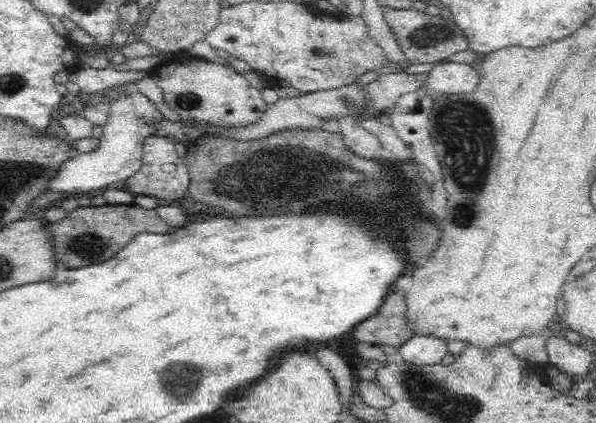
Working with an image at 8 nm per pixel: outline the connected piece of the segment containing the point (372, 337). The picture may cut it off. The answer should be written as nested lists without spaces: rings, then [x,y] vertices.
[[[401,292],[389,294],[371,318],[364,320],[352,330],[353,338],[357,342],[388,344],[398,349],[413,336],[412,330],[407,328],[407,321],[404,320],[404,311],[407,310],[405,306]]]

